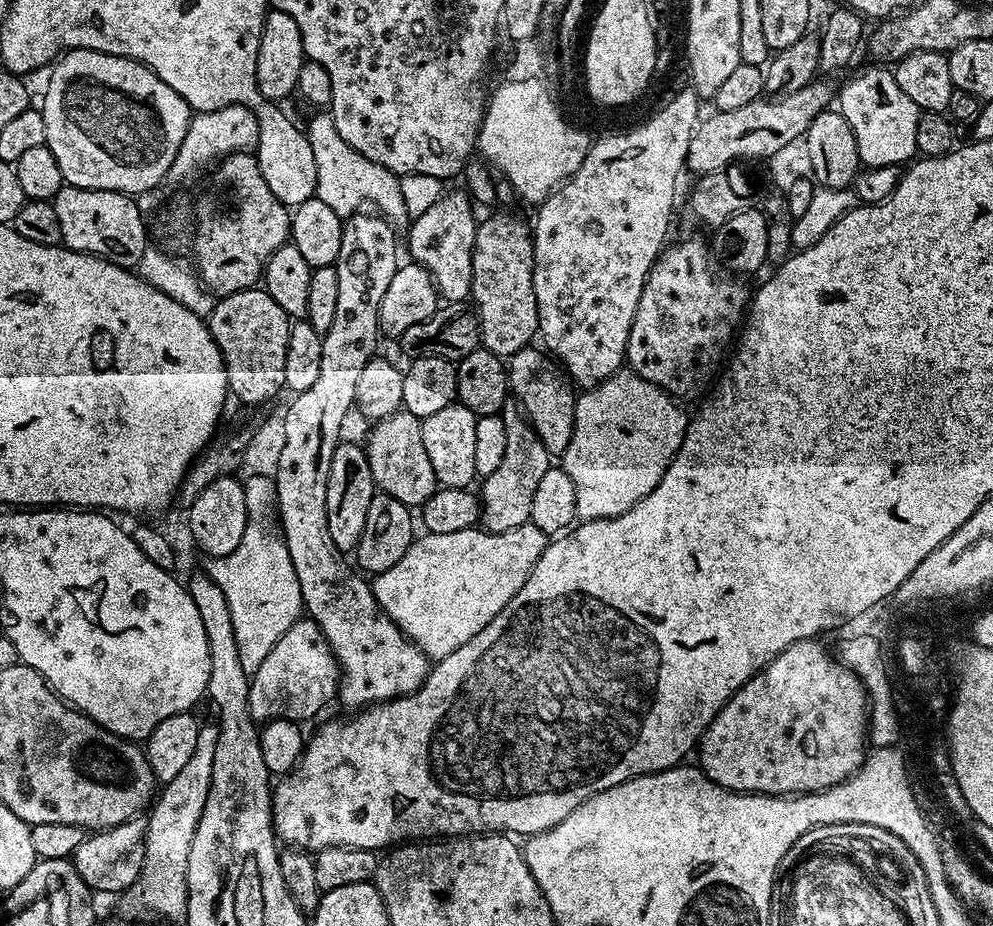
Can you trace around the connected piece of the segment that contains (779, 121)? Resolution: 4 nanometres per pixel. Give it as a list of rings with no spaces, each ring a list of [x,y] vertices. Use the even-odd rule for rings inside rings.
[[[817,78],[813,80],[812,83],[806,85],[802,90],[798,90],[789,96],[781,96],[779,98],[761,98],[755,100],[754,102],[750,102],[750,106],[741,106],[739,110],[726,110],[725,112],[713,111],[711,113],[712,117],[710,117],[709,120],[701,119],[699,123],[697,123],[696,130],[693,132],[692,137],[690,138],[690,150],[688,151],[688,158],[686,161],[687,171],[689,173],[691,171],[696,172],[695,174],[711,174],[727,169],[729,166],[735,165],[737,162],[744,162],[740,160],[756,160],[759,158],[759,156],[769,158],[774,155],[776,150],[779,150],[782,146],[785,146],[786,142],[793,141],[794,138],[804,135],[804,133],[808,131],[810,122],[814,122],[814,118],[818,118],[818,114],[822,114],[824,111],[826,111],[829,105],[831,105],[828,103],[830,103],[831,100],[833,103],[834,100],[834,88],[831,88],[831,86],[828,84],[823,84],[822,80],[823,79]]]

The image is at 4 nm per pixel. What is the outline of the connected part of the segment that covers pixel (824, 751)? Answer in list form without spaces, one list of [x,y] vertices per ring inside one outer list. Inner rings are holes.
[[[819,639],[799,640],[794,642],[778,658],[774,658],[760,672],[755,672],[749,679],[728,699],[722,706],[722,710],[716,717],[708,723],[708,729],[700,737],[698,753],[700,761],[698,767],[705,776],[709,776],[714,783],[722,786],[729,792],[751,792],[758,796],[798,796],[806,792],[821,792],[830,786],[840,784],[843,780],[848,780],[855,772],[864,765],[866,751],[864,752],[864,740],[866,744],[866,729],[870,724],[870,701],[868,693],[864,691],[864,681],[859,680],[849,668],[837,662],[820,645]]]

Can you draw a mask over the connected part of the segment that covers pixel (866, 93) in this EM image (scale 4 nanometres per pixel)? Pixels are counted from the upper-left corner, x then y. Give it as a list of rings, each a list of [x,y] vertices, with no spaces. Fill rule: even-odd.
[[[887,67],[864,68],[838,88],[838,110],[850,122],[858,142],[860,163],[865,169],[904,166],[917,155],[914,137],[918,128],[920,108],[898,86],[895,75]]]

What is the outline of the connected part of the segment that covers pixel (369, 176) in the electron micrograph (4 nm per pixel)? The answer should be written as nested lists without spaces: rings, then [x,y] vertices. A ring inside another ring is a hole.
[[[320,110],[315,113],[316,117],[309,122],[308,126],[306,125],[306,133],[308,140],[310,142],[310,147],[314,150],[314,159],[315,165],[317,167],[318,178],[317,178],[317,188],[315,199],[326,202],[326,206],[330,206],[330,210],[334,210],[334,214],[338,214],[341,218],[347,218],[349,216],[355,216],[357,212],[361,211],[365,206],[372,206],[368,204],[377,204],[378,207],[384,208],[380,209],[383,212],[383,215],[388,218],[393,218],[392,216],[401,216],[405,215],[404,211],[404,199],[402,198],[402,190],[400,189],[400,177],[396,173],[386,170],[386,166],[378,166],[378,162],[370,162],[370,158],[362,158],[362,154],[358,154],[358,150],[354,150],[354,146],[349,146],[345,140],[342,139],[342,134],[338,134],[338,126],[334,126],[334,118],[332,117],[331,111]]]

